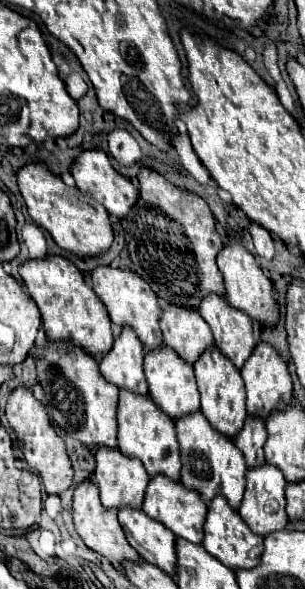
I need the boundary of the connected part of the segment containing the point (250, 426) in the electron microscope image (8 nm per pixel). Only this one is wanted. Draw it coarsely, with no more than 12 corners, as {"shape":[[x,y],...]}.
{"shape":[[248,417],[234,445],[250,469],[264,465],[264,421]]}

